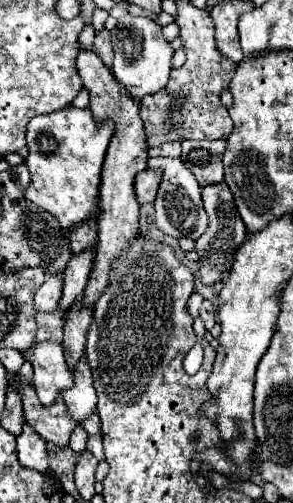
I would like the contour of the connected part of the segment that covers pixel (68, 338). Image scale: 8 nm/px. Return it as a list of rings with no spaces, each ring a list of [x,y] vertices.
[[[74,304],[70,308],[70,316],[64,320],[64,352],[66,352],[66,362],[70,370],[74,370],[76,362],[80,356],[84,356],[84,344],[86,344],[86,334],[92,322],[92,308],[82,308]]]

